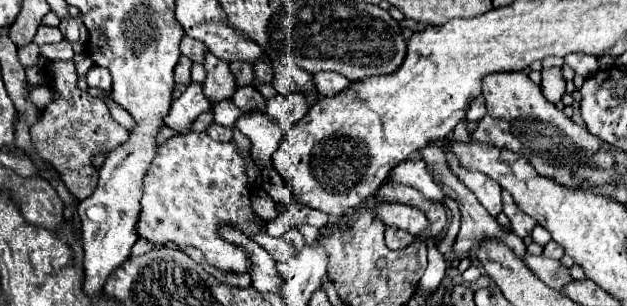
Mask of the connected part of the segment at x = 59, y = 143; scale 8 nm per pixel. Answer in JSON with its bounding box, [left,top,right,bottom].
[30,61,128,199]

